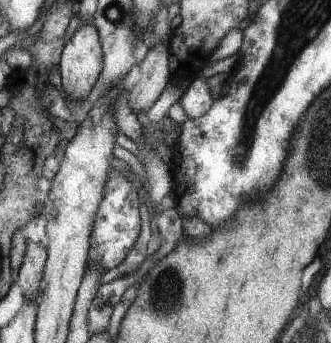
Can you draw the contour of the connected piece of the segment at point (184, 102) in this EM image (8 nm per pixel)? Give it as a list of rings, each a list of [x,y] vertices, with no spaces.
[[[195,77],[177,102],[187,118],[193,119],[208,113],[214,101],[207,79]]]

